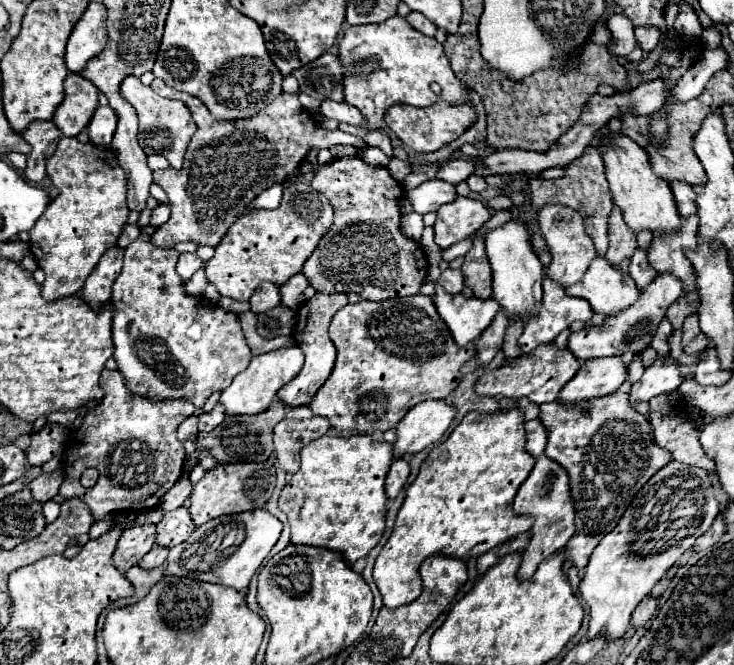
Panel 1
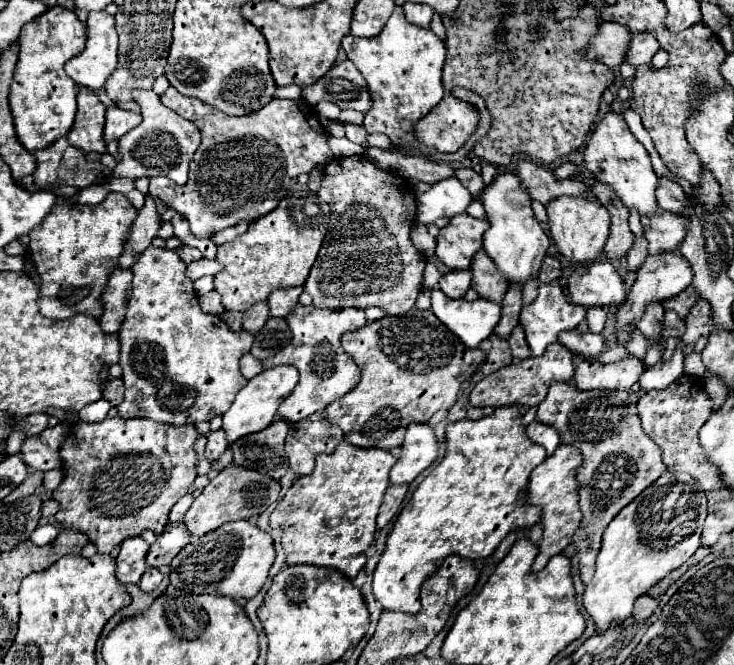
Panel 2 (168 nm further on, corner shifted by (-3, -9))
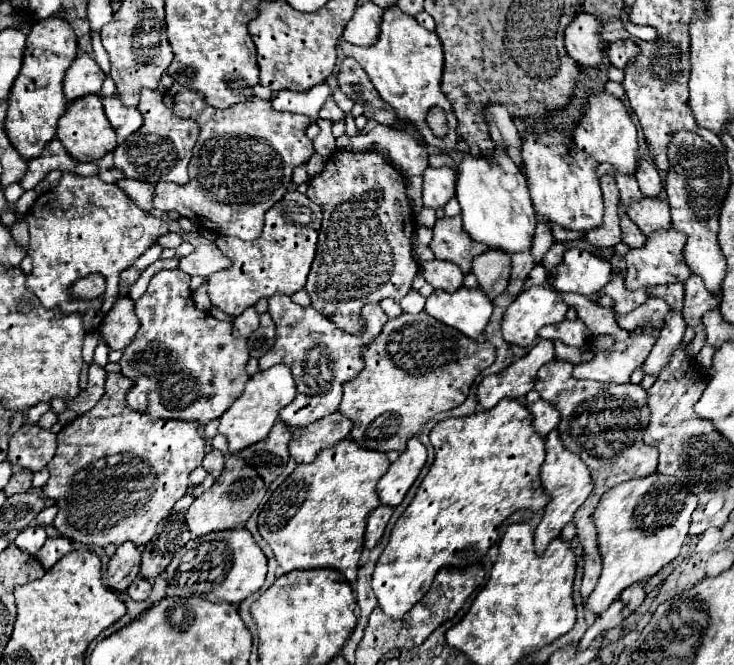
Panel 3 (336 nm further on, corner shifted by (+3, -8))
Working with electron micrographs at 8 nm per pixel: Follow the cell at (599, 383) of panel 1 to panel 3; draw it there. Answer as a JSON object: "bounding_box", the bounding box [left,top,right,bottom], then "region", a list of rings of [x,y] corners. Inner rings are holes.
{"bounding_box":[573,332,655,384],"region":[[[637,332],[623,342],[615,342],[603,352],[595,352],[589,362],[581,362],[573,368],[573,378],[627,384],[633,370],[645,362],[655,344],[653,334]]]}

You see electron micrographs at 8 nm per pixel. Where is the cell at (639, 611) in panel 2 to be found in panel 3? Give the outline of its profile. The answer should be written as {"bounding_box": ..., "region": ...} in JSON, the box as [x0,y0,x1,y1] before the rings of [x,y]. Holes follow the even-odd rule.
{"bounding_box":[619,582,645,610],"region":[[[641,582],[631,584],[629,588],[625,588],[625,590],[619,594],[619,600],[621,600],[623,604],[627,604],[631,610],[635,610],[635,608],[643,602],[643,598],[645,598],[645,590],[643,590]]]}

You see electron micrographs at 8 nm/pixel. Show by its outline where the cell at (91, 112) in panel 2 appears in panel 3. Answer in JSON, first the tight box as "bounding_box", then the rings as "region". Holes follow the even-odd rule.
{"bounding_box":[57,94,117,162],"region":[[[97,94],[79,98],[79,102],[71,102],[67,106],[67,110],[61,116],[59,126],[57,126],[57,138],[67,148],[71,158],[75,158],[77,162],[97,162],[107,152],[117,148],[117,134],[105,116],[101,96],[97,96]]]}

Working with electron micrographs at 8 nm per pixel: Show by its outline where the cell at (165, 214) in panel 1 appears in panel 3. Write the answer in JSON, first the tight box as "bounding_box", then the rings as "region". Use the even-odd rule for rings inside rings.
{"bounding_box":[157,232,185,248],"region":[[[169,232],[167,236],[161,236],[157,242],[159,242],[159,246],[161,246],[161,248],[177,248],[177,246],[179,246],[179,244],[183,244],[185,240],[183,240],[183,236],[181,236],[181,234]]]}

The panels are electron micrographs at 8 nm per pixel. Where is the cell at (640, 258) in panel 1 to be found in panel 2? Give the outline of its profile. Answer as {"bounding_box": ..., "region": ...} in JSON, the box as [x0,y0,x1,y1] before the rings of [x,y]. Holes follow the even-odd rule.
{"bounding_box":[627,239,649,271],"region":[[[637,239],[631,253],[627,255],[627,261],[629,261],[629,271],[637,271],[641,267],[641,263],[645,261],[645,257],[649,255],[647,251],[647,241],[645,239]]]}

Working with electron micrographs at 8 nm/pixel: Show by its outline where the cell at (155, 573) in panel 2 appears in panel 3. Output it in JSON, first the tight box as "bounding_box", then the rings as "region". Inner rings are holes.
{"bounding_box":[127,576,153,602],"region":[[[137,576],[137,578],[133,580],[133,584],[127,588],[127,594],[129,594],[129,598],[131,598],[131,600],[141,602],[141,600],[147,600],[147,596],[149,596],[151,588],[153,588],[153,584],[151,584],[151,582],[147,582],[147,580],[143,580],[141,576]]]}

